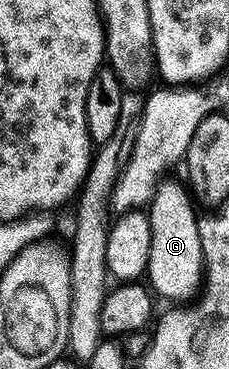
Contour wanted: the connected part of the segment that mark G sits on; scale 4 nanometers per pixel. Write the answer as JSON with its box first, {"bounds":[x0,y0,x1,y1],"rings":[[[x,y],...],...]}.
{"bounds":[145,181,204,304],"rings":[[[159,181],[154,198],[148,207],[152,244],[148,248],[145,277],[150,278],[149,289],[159,299],[167,298],[170,304],[186,304],[204,285],[202,245],[198,231],[199,215],[194,214],[194,208],[190,204],[191,191],[181,181],[180,183],[166,181]]]}

